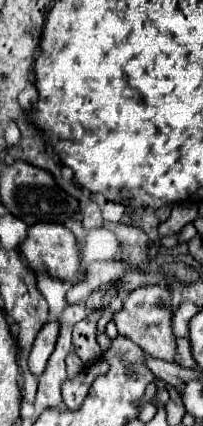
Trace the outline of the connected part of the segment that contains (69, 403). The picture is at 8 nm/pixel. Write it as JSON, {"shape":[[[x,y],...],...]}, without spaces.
{"shape":[[[98,360],[92,366],[84,366],[84,370],[74,380],[66,380],[62,386],[62,398],[64,398],[66,408],[68,410],[80,408],[80,404],[86,398],[86,392],[92,386],[94,378],[104,374],[106,370],[108,370],[108,364],[104,360]]]}

